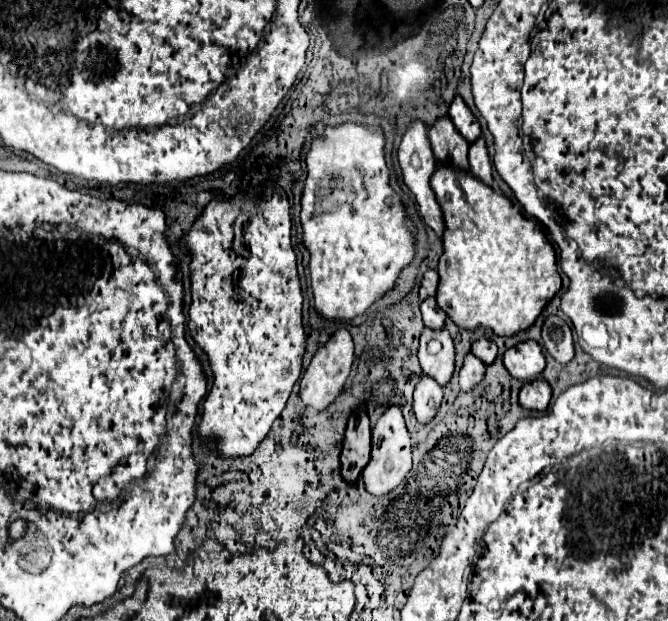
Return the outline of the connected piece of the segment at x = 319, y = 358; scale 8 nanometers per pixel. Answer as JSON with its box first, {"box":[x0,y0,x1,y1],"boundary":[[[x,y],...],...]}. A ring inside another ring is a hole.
{"box":[300,328,354,412],"boundary":[[[340,328],[328,342],[324,348],[320,348],[316,352],[316,356],[312,358],[310,366],[304,370],[302,378],[300,378],[300,400],[322,412],[326,410],[344,390],[344,384],[346,384],[346,378],[350,374],[350,368],[352,368],[352,360],[354,360],[354,344],[352,344],[352,336],[346,328]]]}

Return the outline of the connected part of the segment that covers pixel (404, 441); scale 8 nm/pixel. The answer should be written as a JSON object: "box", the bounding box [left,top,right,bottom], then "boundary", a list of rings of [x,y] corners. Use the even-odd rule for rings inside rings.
{"box":[362,406,412,496],"boundary":[[[390,406],[380,416],[380,420],[376,422],[376,426],[372,430],[372,458],[370,458],[368,466],[362,470],[362,480],[364,480],[366,492],[372,494],[372,496],[386,496],[386,494],[390,494],[408,476],[410,468],[412,468],[410,434],[406,430],[406,424],[404,424],[400,408],[398,406]]]}

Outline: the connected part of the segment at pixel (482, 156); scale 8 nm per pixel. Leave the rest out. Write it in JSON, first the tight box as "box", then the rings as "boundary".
{"box":[468,138,494,186],"boundary":[[[484,138],[476,140],[476,144],[470,146],[468,160],[470,160],[470,174],[474,178],[478,178],[480,182],[484,182],[486,186],[492,186],[494,184],[494,180],[492,180],[492,164],[490,164],[490,158],[488,158]]]}

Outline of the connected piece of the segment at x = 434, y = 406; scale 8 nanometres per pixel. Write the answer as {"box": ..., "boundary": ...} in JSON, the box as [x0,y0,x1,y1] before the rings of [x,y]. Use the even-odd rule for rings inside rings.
{"box":[414,376,442,424],"boundary":[[[422,376],[420,384],[414,390],[414,414],[422,424],[428,424],[436,418],[438,408],[442,404],[442,388],[428,380],[428,376]]]}

